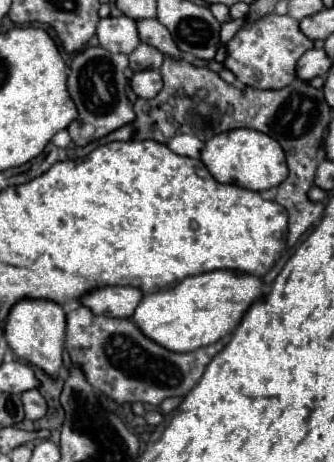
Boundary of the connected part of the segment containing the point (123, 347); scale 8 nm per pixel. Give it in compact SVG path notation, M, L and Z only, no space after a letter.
M79 306L77 310L67 314L65 348L69 350L71 362L75 362L77 366L83 366L83 372L87 374L87 380L91 382L91 386L101 390L105 396L113 398L115 402L143 402L143 404L159 406L165 398L185 396L201 380L207 364L223 348L223 344L215 342L211 346L203 346L203 348L187 352L187 354L175 354L175 352L169 352L163 346L151 342L147 336L143 336L143 332L131 320L95 316L85 306Z

